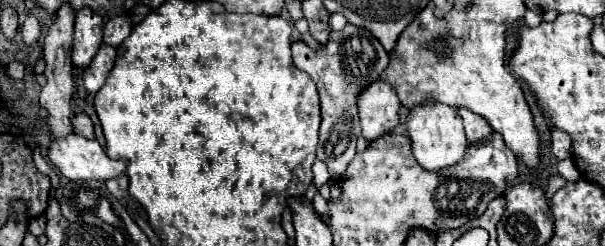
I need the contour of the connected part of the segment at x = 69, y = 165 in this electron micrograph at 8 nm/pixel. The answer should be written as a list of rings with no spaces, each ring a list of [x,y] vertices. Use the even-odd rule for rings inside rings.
[[[76,132],[64,136],[64,138],[52,138],[50,146],[48,146],[48,158],[50,162],[60,170],[62,176],[66,176],[68,180],[108,180],[108,178],[116,178],[126,170],[124,162],[112,160],[104,148],[98,144],[98,140],[88,140]]]

